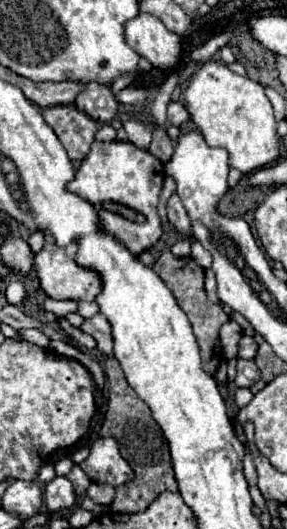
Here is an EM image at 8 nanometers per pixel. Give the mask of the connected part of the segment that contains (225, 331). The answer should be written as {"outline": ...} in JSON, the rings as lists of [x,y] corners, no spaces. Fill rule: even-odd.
{"outline":[[[230,320],[222,326],[220,330],[220,344],[222,344],[222,350],[224,350],[224,358],[226,360],[232,360],[238,356],[238,340],[242,336],[242,328],[238,326],[238,322]]]}

